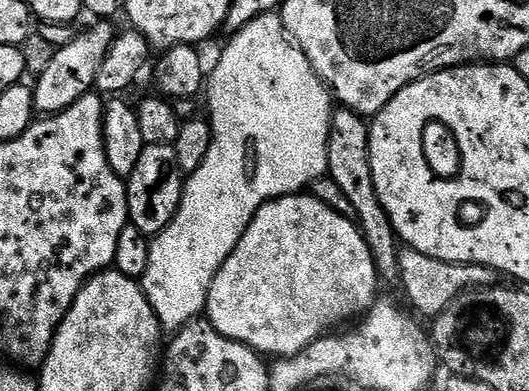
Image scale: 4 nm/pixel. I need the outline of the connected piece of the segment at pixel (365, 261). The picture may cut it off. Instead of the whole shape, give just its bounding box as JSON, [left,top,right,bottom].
[206,195,378,359]

